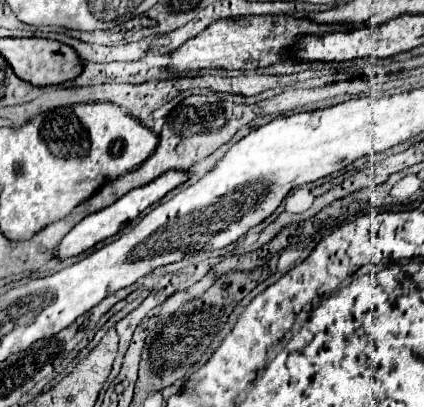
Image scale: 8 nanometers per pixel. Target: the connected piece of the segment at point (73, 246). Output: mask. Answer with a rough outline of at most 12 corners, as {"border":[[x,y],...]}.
{"border":[[168,172],[90,214],[62,238],[56,260],[78,256],[186,182]]}

